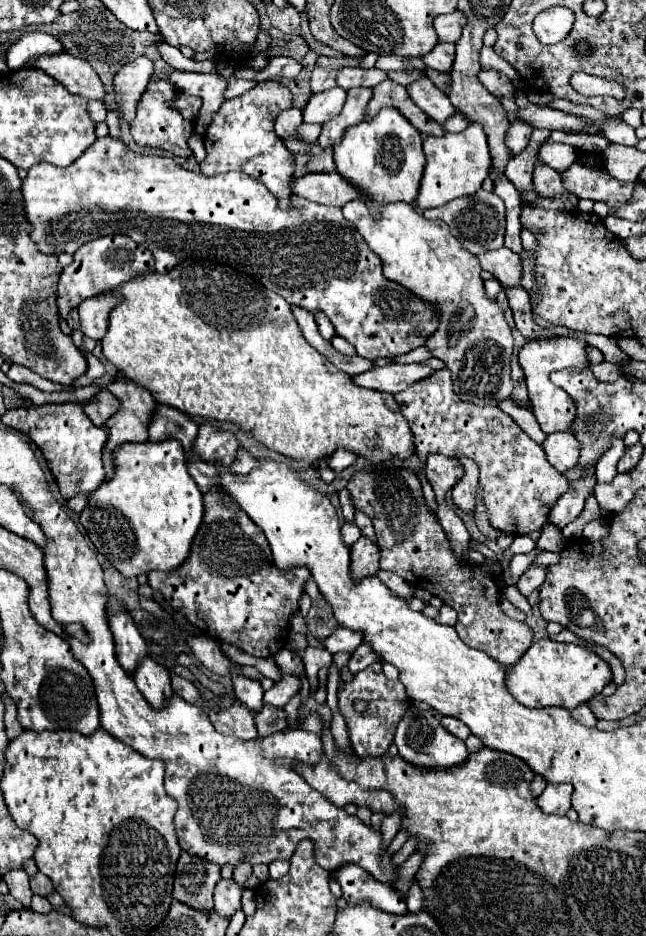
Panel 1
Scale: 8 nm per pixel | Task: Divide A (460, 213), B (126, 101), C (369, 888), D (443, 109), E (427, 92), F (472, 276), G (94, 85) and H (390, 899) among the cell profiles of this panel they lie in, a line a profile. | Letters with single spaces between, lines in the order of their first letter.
A
B
C H
D E
F
G

